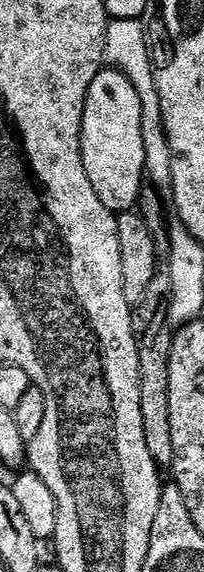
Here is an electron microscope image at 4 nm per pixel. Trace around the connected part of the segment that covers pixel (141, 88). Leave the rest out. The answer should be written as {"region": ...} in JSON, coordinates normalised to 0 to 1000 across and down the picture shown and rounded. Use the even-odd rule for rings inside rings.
{"region":[[[539,35],[520,45],[515,110],[574,126],[608,128],[686,171],[686,220],[706,234],[716,308],[740,323],[784,337],[814,339],[843,330],[843,273],[794,212],[784,164],[765,157],[755,135],[765,112],[745,103],[745,91],[735,98],[735,84],[716,79],[716,70],[725,72],[725,56],[696,35]]]}

